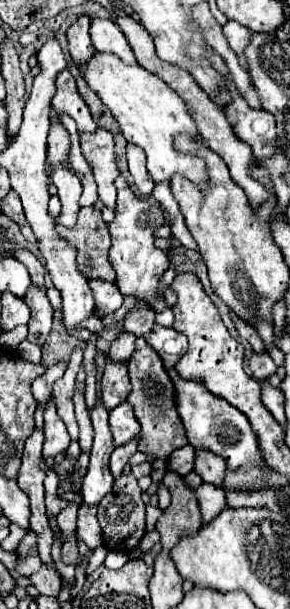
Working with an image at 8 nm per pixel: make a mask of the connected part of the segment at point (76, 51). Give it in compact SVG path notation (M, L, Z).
M81 16L79 20L75 20L71 24L71 28L67 30L67 40L69 40L69 52L71 52L71 58L75 60L75 64L85 70L89 58L95 54L95 48L89 40L89 18L87 16Z

